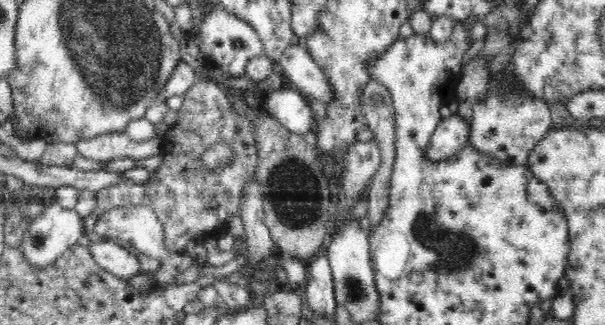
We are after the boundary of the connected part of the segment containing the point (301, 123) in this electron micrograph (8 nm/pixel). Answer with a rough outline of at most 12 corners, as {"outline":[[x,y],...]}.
{"outline":[[270,92],[265,106],[289,132],[310,140],[313,112],[301,93]]}

